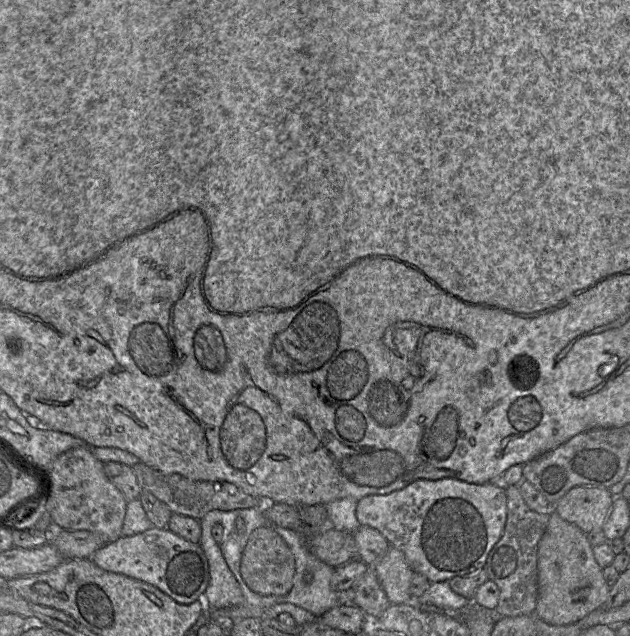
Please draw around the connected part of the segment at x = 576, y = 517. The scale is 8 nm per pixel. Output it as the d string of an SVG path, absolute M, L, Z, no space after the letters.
M581 485L571 488L553 506L553 510L562 519L589 533L602 529L614 498L607 488Z

